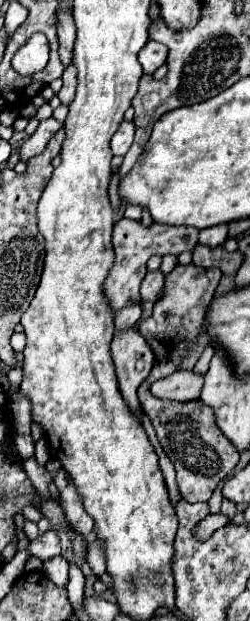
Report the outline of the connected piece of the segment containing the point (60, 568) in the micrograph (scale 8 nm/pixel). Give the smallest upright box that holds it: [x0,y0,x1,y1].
[43,556,69,586]

